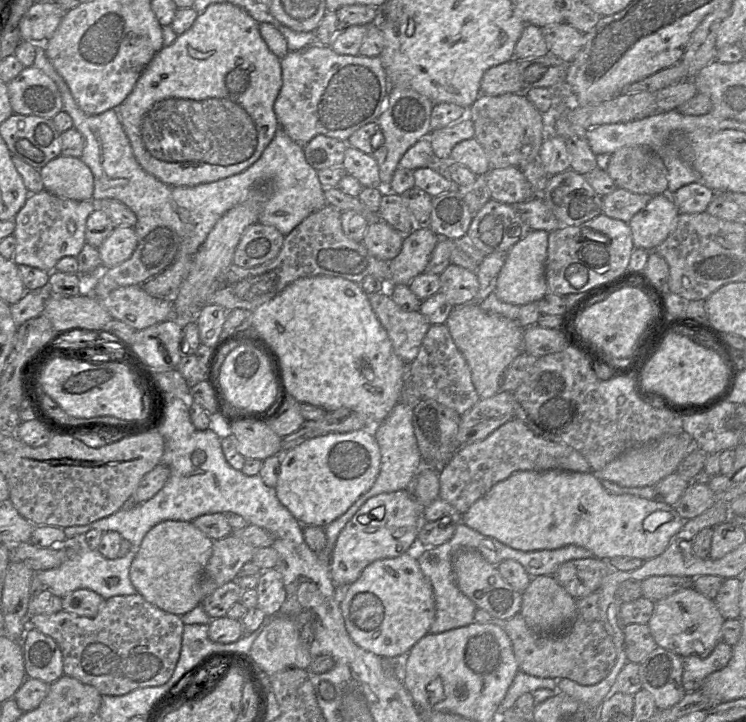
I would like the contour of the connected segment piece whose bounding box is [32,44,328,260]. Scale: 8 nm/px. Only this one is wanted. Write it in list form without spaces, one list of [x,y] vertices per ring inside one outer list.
[[[36,44],[32,66],[41,70],[56,84],[62,98],[62,111],[70,115],[73,128],[84,137],[85,146],[80,159],[90,168],[94,177],[92,201],[115,199],[128,206],[137,217],[134,229],[139,241],[158,227],[174,231],[179,239],[176,260],[193,256],[217,221],[231,208],[244,201],[253,188],[261,188],[267,193],[267,202],[258,222],[275,227],[284,236],[306,217],[328,205],[317,171],[307,163],[303,147],[294,142],[280,127],[260,158],[246,170],[215,182],[192,187],[167,185],[140,166],[114,109],[97,115],[87,115],[79,108],[65,80],[48,59],[45,44]]]

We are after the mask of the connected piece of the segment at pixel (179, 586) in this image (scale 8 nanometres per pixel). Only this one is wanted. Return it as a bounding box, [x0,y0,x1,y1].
[130,520,213,616]

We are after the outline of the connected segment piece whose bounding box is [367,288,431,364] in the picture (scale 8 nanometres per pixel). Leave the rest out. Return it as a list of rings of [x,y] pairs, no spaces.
[[[389,288],[382,293],[367,294],[370,305],[386,330],[395,353],[410,364],[418,355],[422,341],[431,324],[419,311],[404,311],[389,296]]]

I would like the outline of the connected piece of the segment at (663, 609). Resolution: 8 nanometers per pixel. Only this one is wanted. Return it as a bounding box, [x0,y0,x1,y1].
[647,587,725,658]

